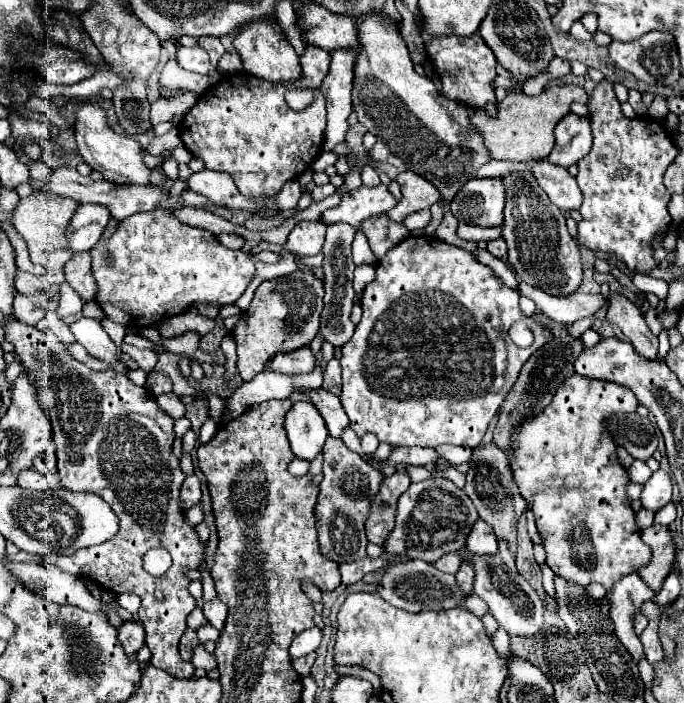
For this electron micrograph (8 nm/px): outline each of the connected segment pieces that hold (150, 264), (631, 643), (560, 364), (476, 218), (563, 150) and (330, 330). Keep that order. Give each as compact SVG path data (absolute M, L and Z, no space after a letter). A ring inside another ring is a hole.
M156 209L148 213L136 213L120 221L116 233L110 239L100 239L94 249L90 249L92 257L92 277L96 279L96 303L104 311L110 321L146 329L158 325L166 317L174 317L184 313L190 305L196 303L218 303L228 305L236 303L240 295L246 291L254 277L254 263L242 251L232 251L224 247L210 231L196 229L180 223L174 217L172 209ZM104 257L112 257L112 265L104 263Z
M630 573L622 577L622 581L614 583L614 587L606 593L606 599L610 603L610 619L614 623L616 637L630 651L634 661L638 661L644 657L644 651L638 635L634 633L634 615L642 609L644 601L654 599L654 591L648 589L636 573Z
M552 323L550 331L552 331L550 343L546 343L540 351L536 351L524 363L524 367L520 369L520 375L518 375L512 391L508 393L508 397L504 399L504 403L500 407L500 419L498 419L498 425L494 429L494 443L506 453L510 453L510 449L512 449L512 445L510 445L512 427L516 423L520 423L524 417L540 413L552 401L552 395L562 385L562 381L574 373L574 361L584 349L582 339L580 337L572 337L568 333L568 325L566 323Z
M500 177L470 179L452 199L452 215L460 223L494 227L504 223L506 187Z
M568 113L562 121L558 121L554 129L554 137L556 137L554 149L546 157L546 161L560 167L576 165L592 149L590 119Z
M334 223L327 226L326 241L322 247L322 255L324 255L324 311L320 317L320 335L332 343L334 347L342 347L354 333L354 323L350 321L350 313L352 313L352 297L354 297L354 289L352 289L352 273L356 269L354 261L352 261L352 241L356 229L347 223Z

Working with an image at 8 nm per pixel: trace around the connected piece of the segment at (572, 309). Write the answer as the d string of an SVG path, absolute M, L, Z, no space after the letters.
M519 283L518 291L536 303L536 309L552 321L578 321L584 317L594 315L600 307L608 305L602 295L586 295L586 293L572 293L566 297L554 297L538 287L530 287L528 283Z

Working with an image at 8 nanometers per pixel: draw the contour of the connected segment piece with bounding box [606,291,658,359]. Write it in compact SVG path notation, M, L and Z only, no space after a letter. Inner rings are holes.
M610 293L610 309L606 313L606 319L622 329L622 333L642 357L656 359L658 337L648 329L641 311L636 309L636 305L624 293Z

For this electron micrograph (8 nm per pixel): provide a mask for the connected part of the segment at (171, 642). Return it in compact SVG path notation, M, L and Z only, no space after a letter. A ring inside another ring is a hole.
M14 317L4 321L4 335L14 345L14 357L22 363L24 373L38 391L38 401L50 417L62 487L98 493L120 519L118 533L106 543L80 549L70 557L48 553L44 561L70 575L92 579L116 595L138 595L142 599L138 615L146 629L146 647L152 651L150 663L174 677L190 677L194 667L180 659L178 641L186 629L186 617L196 605L188 593L190 579L184 577L182 569L200 567L204 545L198 541L194 527L184 523L178 507L184 473L172 455L174 421L160 411L148 389L138 389L126 375L112 369L88 369L70 355L56 335L20 323ZM140 515L144 523L140 523ZM152 547L164 547L172 555L172 567L160 577L152 577L142 569L142 557Z

